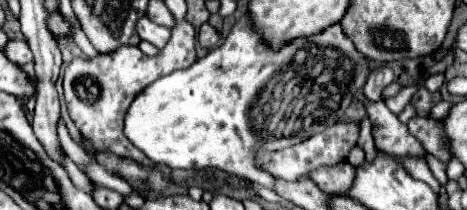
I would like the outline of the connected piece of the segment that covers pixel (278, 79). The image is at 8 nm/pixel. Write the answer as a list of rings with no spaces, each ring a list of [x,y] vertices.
[[[242,17],[230,31],[230,35],[226,37],[226,41],[208,51],[202,59],[198,59],[194,65],[190,65],[188,69],[180,69],[180,71],[174,71],[158,81],[154,81],[152,85],[148,85],[136,99],[134,103],[130,105],[128,113],[126,113],[126,119],[124,119],[124,135],[130,139],[132,145],[136,145],[152,163],[162,163],[162,165],[168,165],[170,169],[198,169],[198,171],[206,171],[206,169],[218,169],[218,171],[224,171],[224,173],[232,173],[232,175],[240,175],[240,177],[246,177],[254,183],[260,183],[262,187],[268,187],[268,189],[274,189],[274,179],[260,171],[260,167],[256,167],[254,163],[254,153],[256,149],[264,147],[268,151],[280,151],[284,147],[290,147],[292,143],[300,143],[300,139],[308,139],[310,135],[316,135],[320,131],[324,131],[324,127],[344,119],[344,113],[354,97],[354,93],[358,89],[362,89],[364,85],[364,79],[368,77],[368,63],[366,63],[366,57],[362,57],[356,49],[354,49],[354,43],[340,31],[340,25],[332,25],[328,27],[326,31],[322,31],[320,35],[314,35],[314,37],[308,37],[308,39],[296,39],[294,43],[288,43],[288,47],[282,47],[280,51],[272,51],[268,47],[262,45],[262,39],[260,35],[250,27],[250,21],[248,17]]]

